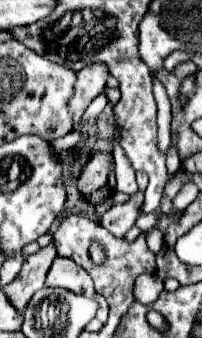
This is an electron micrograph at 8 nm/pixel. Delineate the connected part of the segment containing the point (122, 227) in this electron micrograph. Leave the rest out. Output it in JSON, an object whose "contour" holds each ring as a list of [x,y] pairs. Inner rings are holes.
{"contour":[[[143,191],[133,195],[127,203],[123,205],[113,205],[103,217],[101,225],[113,233],[115,237],[125,237],[125,233],[135,225],[137,219],[137,207],[143,203]]]}

